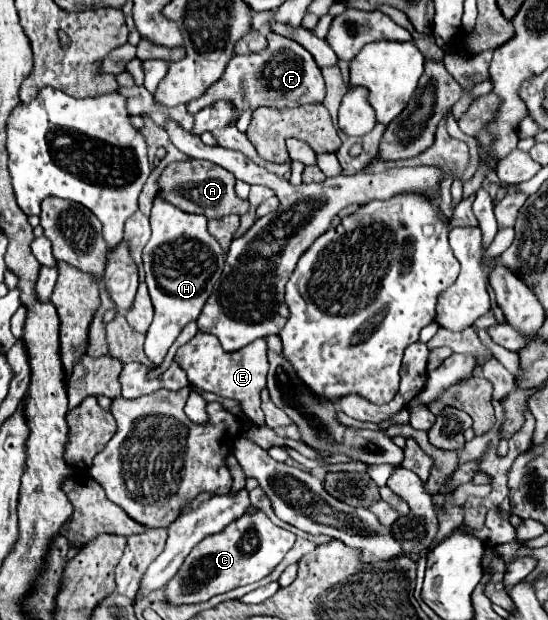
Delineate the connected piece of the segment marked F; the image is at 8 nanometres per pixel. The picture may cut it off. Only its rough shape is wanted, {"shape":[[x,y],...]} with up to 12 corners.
{"shape":[[267,33],[235,55],[191,113],[219,99],[257,107],[323,101],[313,55]]}

